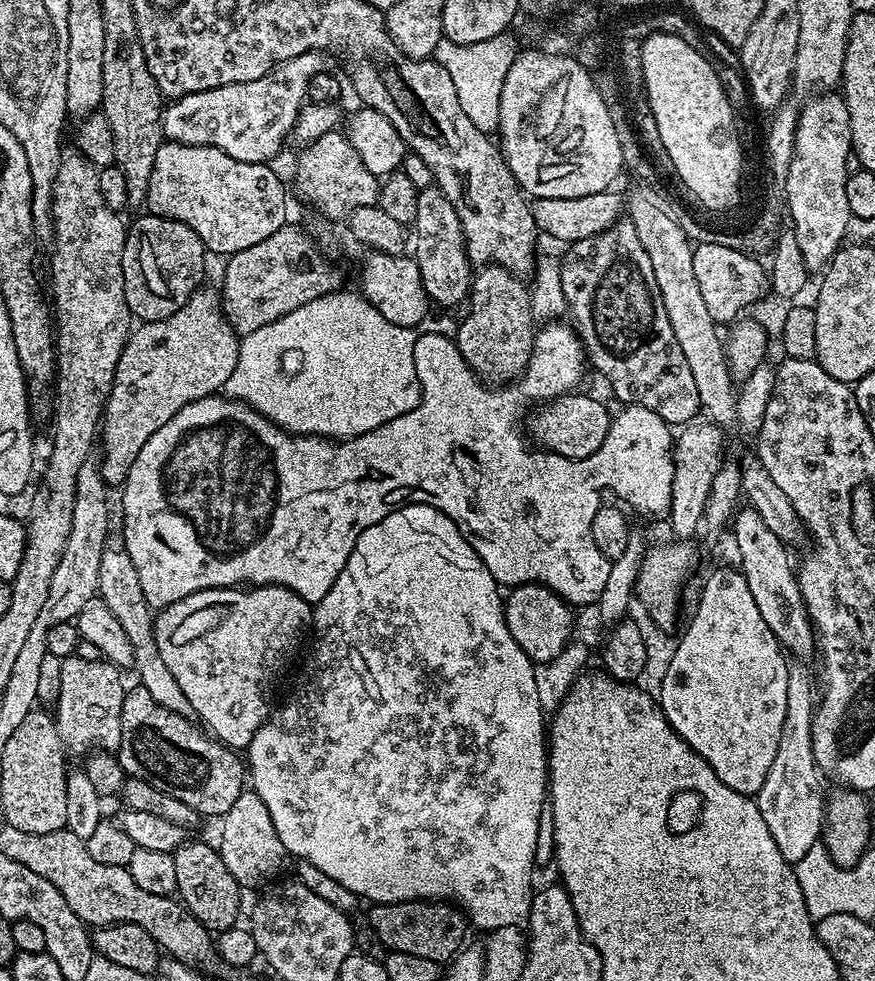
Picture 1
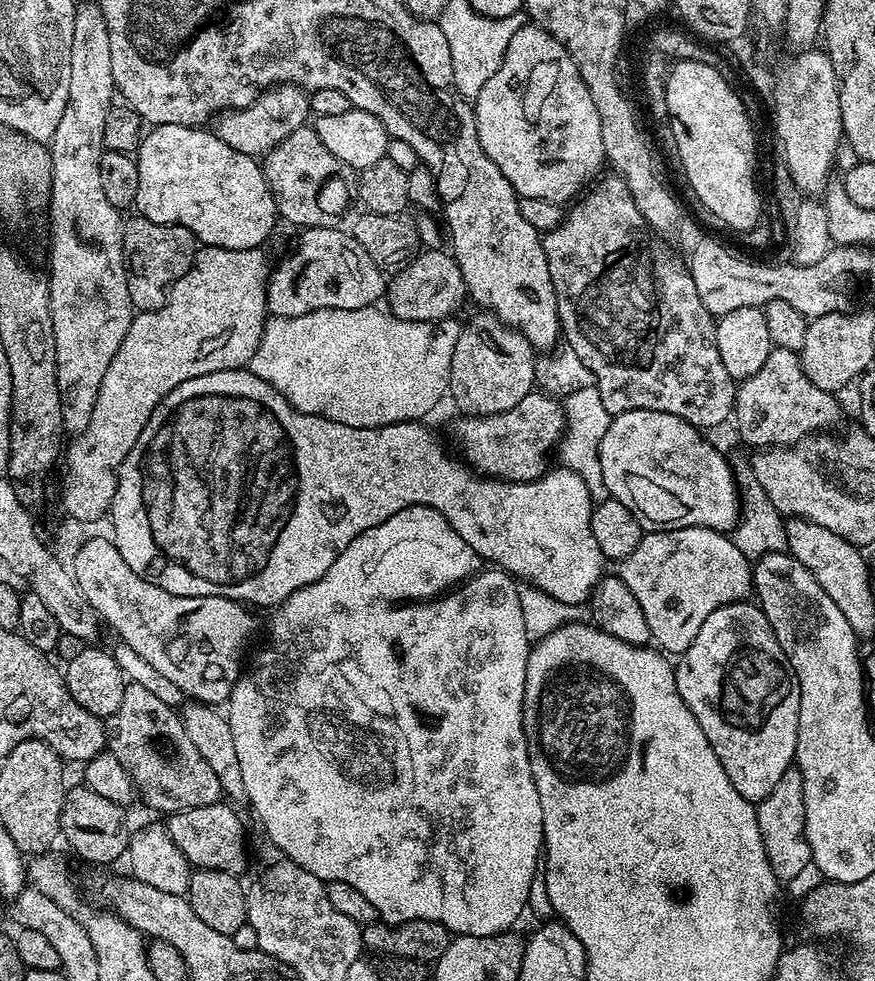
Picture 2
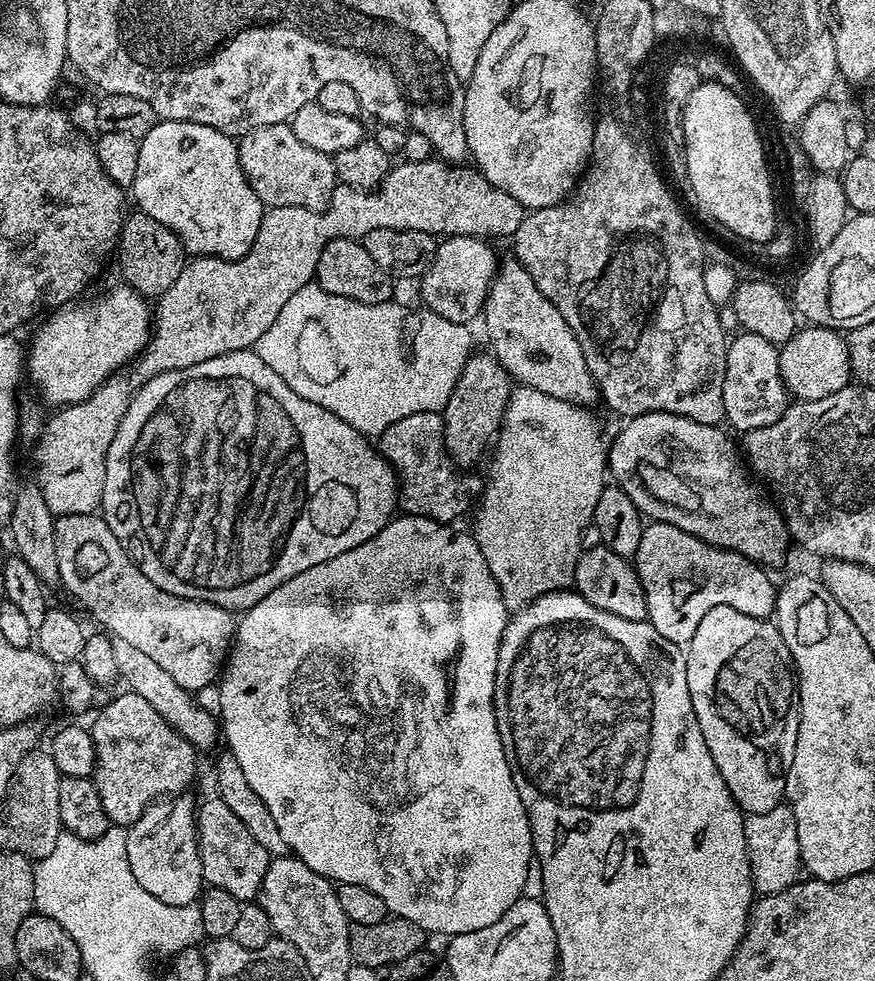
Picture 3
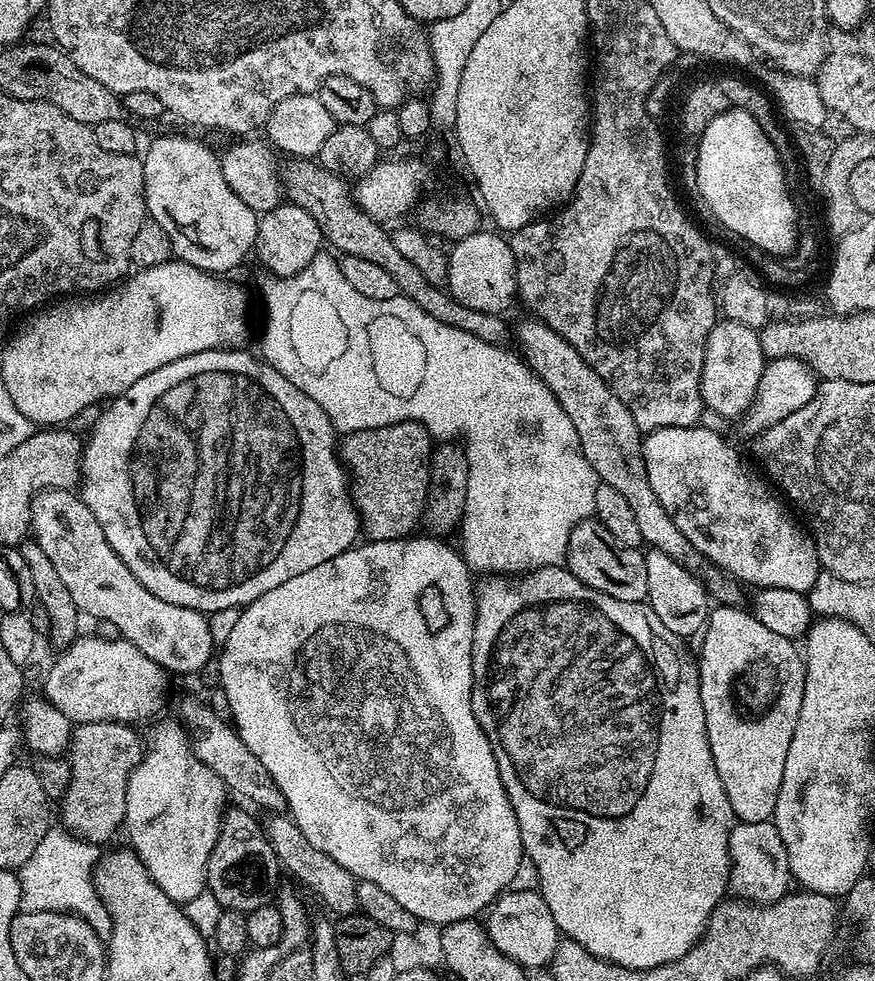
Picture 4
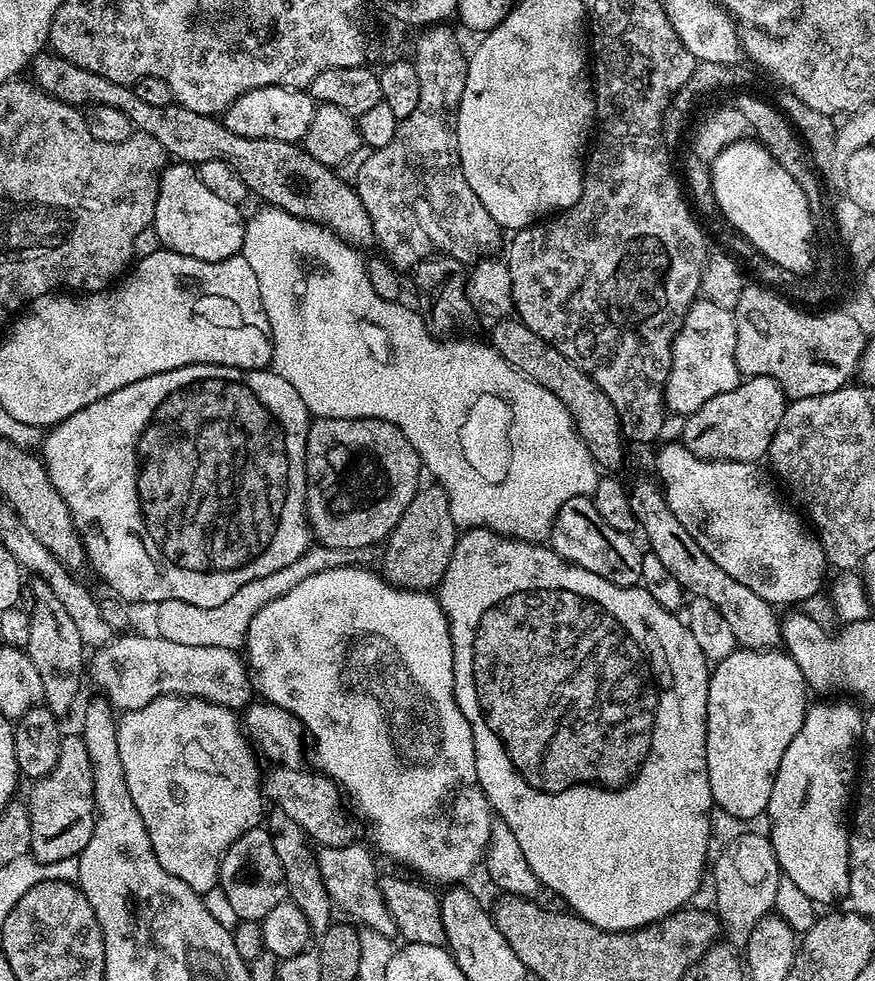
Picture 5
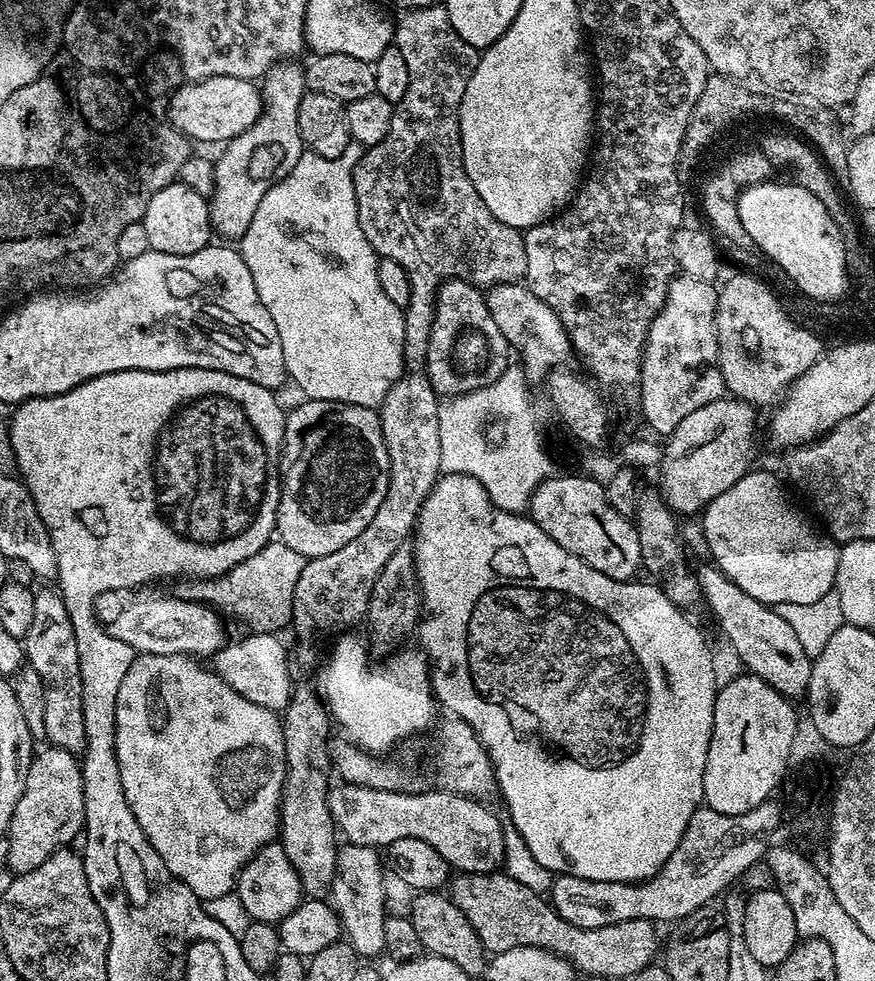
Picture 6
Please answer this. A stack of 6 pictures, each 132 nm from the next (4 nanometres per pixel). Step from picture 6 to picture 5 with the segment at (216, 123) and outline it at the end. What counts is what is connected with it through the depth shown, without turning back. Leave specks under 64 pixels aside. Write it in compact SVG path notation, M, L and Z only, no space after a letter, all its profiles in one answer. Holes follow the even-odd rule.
M266 86L242 94L222 114L224 124L242 138L270 138L296 144L303 141L306 130L310 130L310 118L314 118L317 101L307 91L282 86Z

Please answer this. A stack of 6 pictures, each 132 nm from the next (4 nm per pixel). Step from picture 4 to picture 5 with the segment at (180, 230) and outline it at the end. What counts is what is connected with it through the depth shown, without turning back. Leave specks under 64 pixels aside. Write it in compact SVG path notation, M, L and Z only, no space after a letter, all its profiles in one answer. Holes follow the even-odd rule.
M172 162L165 167L164 172L160 175L160 197L156 203L156 218L154 221L154 227L158 238L160 239L161 245L169 252L177 252L178 254L186 254L190 258L198 258L202 262L218 262L219 260L225 260L231 256L241 255L244 247L244 226L246 223L245 213L240 213L241 209L235 204L225 202L223 198L218 198L208 189L205 183L202 182L199 171L193 165L182 164L179 162Z

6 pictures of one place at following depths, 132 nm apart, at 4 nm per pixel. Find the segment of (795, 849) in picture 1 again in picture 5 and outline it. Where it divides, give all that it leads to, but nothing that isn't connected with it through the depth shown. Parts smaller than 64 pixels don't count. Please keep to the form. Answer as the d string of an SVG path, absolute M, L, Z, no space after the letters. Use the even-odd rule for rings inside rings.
M744 832L736 836L720 853L715 853L710 876L716 879L716 905L714 911L720 917L727 943L742 950L748 944L754 926L763 916L769 915L775 906L775 894L782 875L780 863L772 849L771 839L756 832Z

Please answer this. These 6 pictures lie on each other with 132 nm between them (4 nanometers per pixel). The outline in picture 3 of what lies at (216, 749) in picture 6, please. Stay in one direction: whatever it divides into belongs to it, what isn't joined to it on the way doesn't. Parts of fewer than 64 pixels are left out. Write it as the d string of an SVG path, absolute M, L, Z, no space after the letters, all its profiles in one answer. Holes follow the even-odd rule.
M181 794L153 802L142 818L138 818L138 822L127 829L126 858L130 858L130 870L134 870L134 878L138 878L139 884L149 894L154 894L158 902L166 902L170 906L197 903L205 887L196 841L198 804L190 797Z

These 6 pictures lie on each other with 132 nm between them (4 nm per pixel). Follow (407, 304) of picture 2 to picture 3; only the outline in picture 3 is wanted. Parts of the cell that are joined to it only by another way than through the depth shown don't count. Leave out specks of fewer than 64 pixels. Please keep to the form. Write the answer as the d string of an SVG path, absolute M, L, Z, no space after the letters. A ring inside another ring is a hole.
M446 236L437 243L432 265L424 271L423 276L418 280L420 296L424 299L423 307L427 311L446 318L446 322L458 322L466 325L471 325L472 319L475 316L477 319L483 313L484 303L498 267L496 252L488 244L491 243L487 239L478 236Z

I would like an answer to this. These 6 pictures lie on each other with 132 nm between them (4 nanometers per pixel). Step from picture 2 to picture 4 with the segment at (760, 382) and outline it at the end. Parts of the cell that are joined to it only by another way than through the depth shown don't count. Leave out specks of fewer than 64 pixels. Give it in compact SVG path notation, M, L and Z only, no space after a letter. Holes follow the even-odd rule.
M727 318L717 319L704 343L700 389L705 409L709 413L717 412L720 416L743 417L754 402L758 382L762 382L765 363L766 357L757 329L742 326L742 322L734 322Z

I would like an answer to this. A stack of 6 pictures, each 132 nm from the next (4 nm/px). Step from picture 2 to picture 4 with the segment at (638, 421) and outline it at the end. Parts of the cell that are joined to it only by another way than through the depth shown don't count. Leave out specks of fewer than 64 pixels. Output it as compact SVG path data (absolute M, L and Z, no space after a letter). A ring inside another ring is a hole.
M704 427L663 428L643 437L646 474L650 474L650 487L654 494L658 494L658 502L662 502L674 526L686 534L688 541L701 552L707 563L716 565L745 585L753 584L752 588L756 590L777 587L806 594L822 570L816 543L803 527L800 529L788 517L787 510L780 505L781 497L744 465L735 446Z

